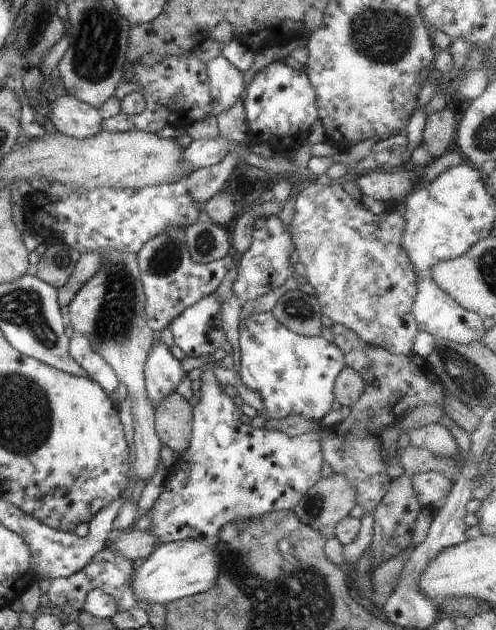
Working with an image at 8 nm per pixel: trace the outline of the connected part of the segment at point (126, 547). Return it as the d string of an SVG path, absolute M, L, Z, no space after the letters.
M133 529L119 535L115 541L111 541L108 547L115 553L119 553L121 557L135 562L137 559L147 559L159 547L159 543L151 529L148 531Z

